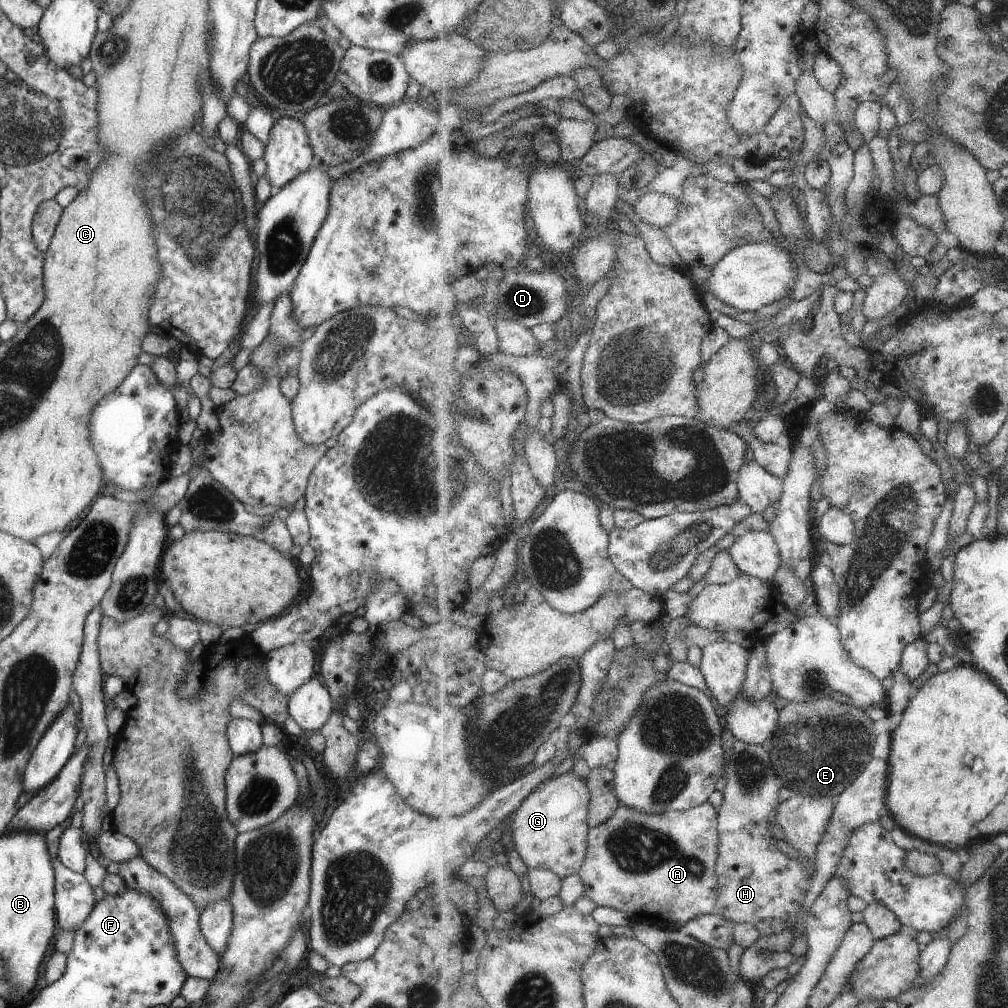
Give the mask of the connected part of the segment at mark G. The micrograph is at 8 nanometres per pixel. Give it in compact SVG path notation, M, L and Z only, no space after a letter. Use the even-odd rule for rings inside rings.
M560 771L521 804L510 820L510 842L527 869L551 870L562 880L578 875L587 857L590 801L586 780Z

